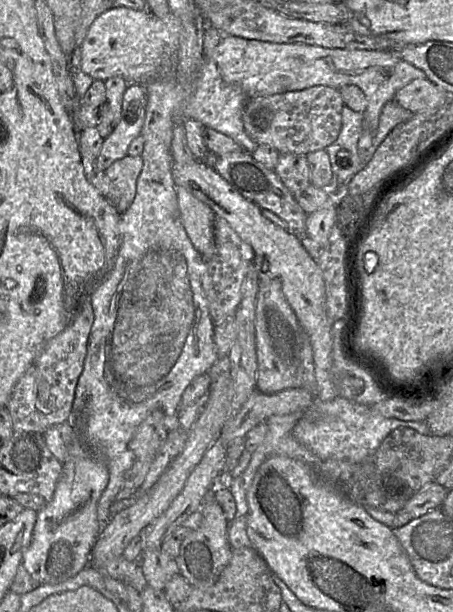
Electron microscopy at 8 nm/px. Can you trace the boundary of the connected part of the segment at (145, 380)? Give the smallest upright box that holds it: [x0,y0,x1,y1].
[75,36,426,527]

